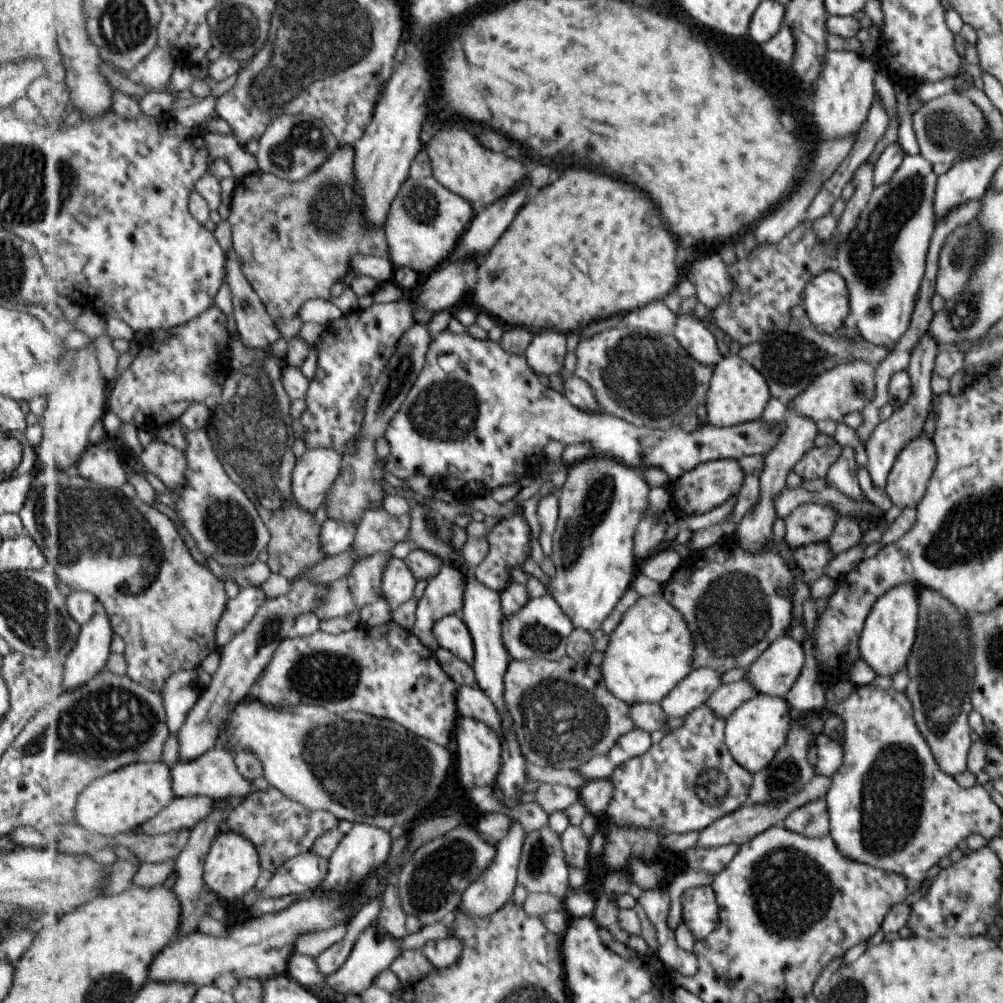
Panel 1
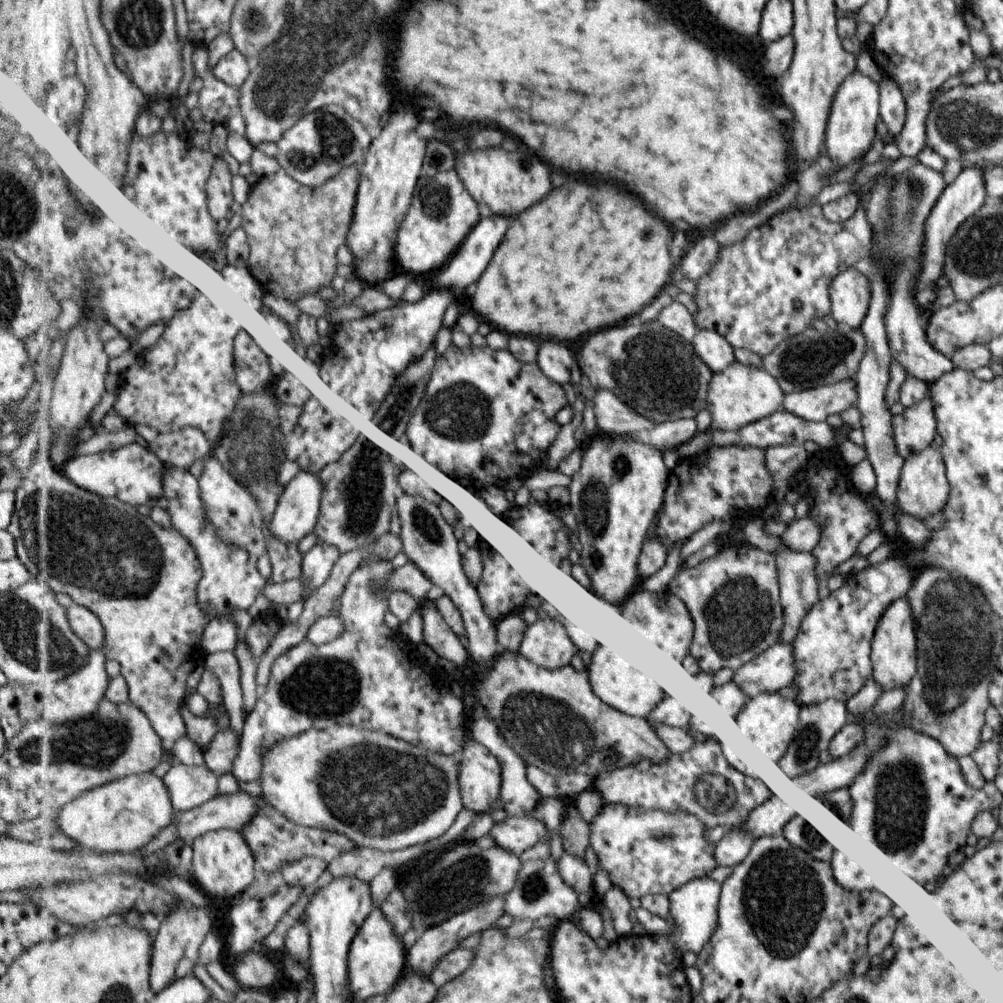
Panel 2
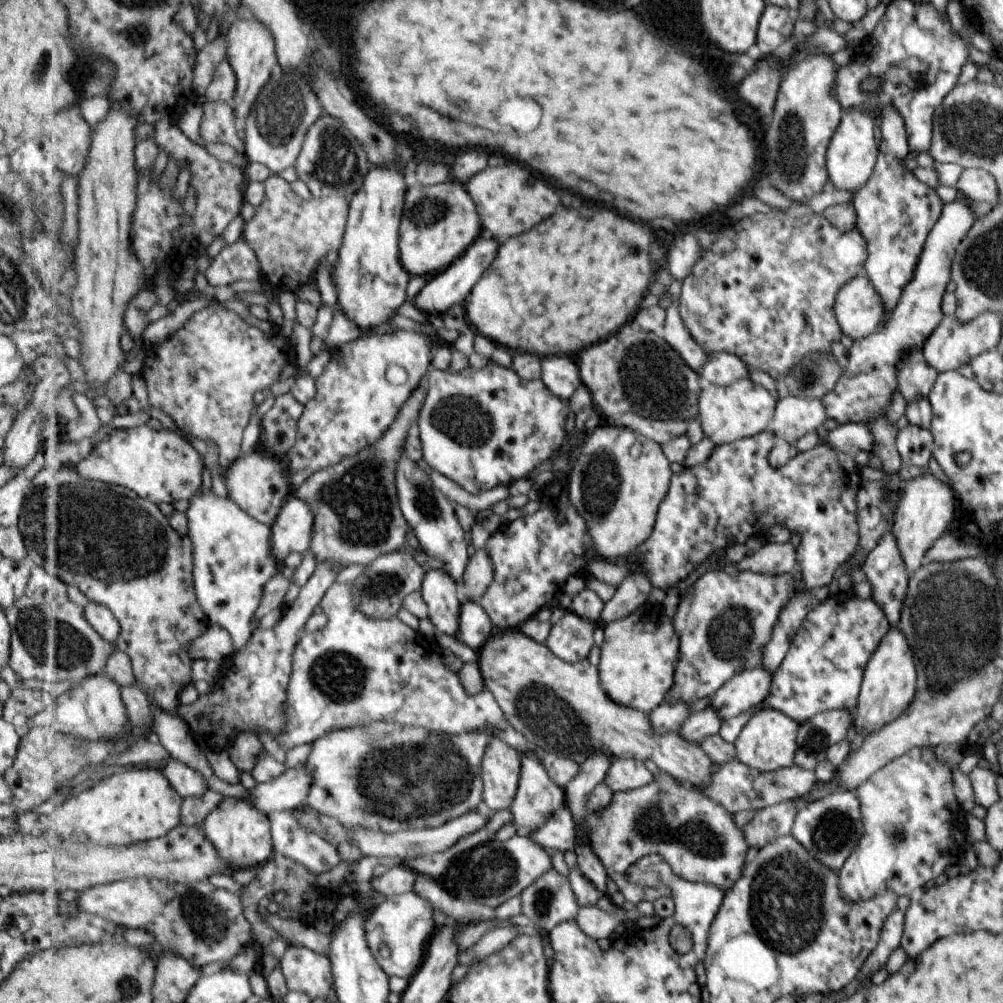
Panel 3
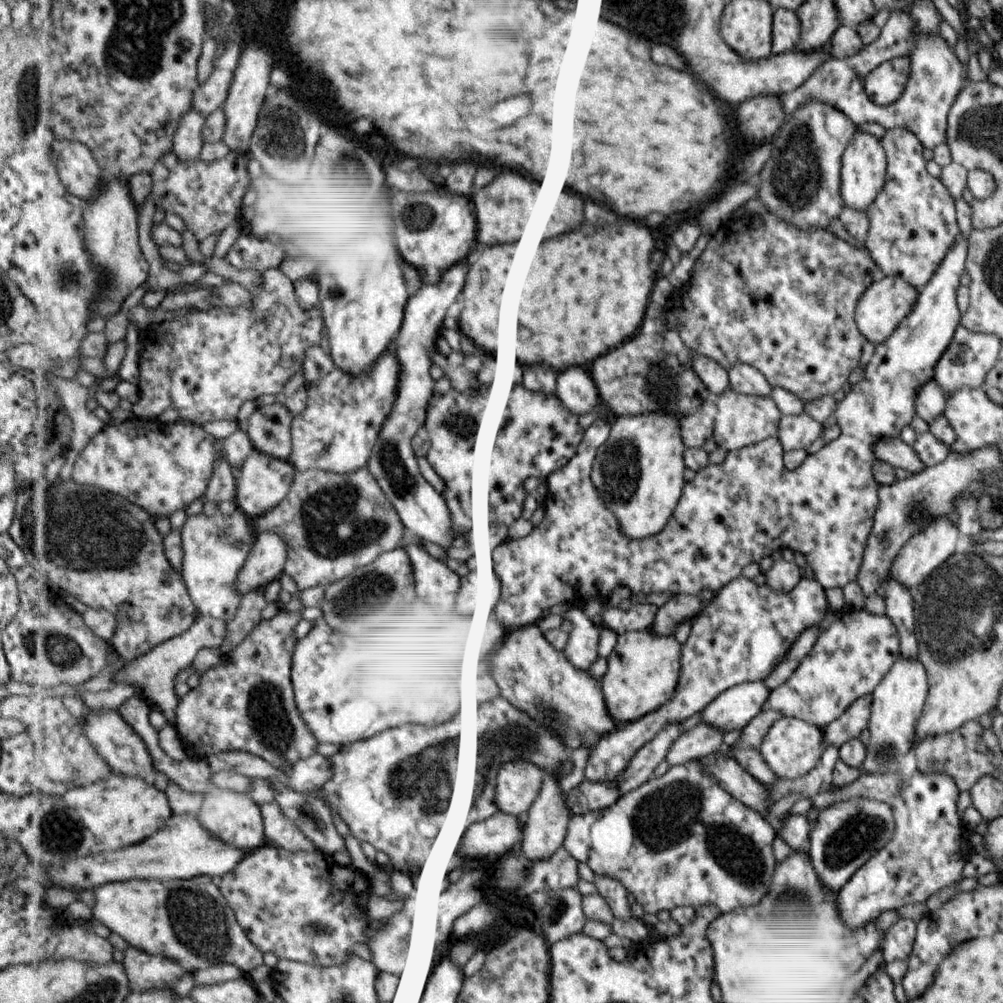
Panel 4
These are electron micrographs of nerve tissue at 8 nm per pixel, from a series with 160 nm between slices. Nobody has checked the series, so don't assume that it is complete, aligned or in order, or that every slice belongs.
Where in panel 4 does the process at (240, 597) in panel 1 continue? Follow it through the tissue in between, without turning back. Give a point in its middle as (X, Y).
(154, 676)

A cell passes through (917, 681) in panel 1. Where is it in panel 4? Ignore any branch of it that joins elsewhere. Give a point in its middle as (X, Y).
(974, 631)

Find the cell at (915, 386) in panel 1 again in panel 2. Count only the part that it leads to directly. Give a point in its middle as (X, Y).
(914, 428)

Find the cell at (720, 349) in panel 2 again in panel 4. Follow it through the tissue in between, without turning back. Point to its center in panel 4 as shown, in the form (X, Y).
(745, 379)

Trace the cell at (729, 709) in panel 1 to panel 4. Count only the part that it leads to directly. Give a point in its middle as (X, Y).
(703, 740)

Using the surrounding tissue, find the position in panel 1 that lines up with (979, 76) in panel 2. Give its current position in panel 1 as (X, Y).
(974, 81)

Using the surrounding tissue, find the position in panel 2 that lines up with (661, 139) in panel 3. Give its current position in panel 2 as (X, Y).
(668, 132)

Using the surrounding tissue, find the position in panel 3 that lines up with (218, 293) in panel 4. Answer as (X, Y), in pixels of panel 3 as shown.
(227, 294)

